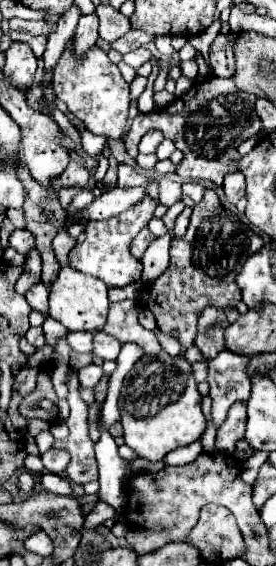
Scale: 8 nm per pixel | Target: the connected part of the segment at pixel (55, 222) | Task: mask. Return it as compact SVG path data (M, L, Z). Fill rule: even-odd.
M20 166L16 170L18 174L18 180L24 184L26 192L28 192L28 200L24 204L24 214L26 214L26 228L36 236L36 248L42 256L42 264L44 264L44 270L42 270L42 282L46 286L50 286L50 282L58 276L58 270L60 270L60 262L54 254L54 248L52 248L52 240L54 236L64 228L64 220L68 216L68 212L62 208L60 200L58 200L58 194L50 194L48 190L42 190L42 186L38 186L38 182L34 182L34 178L30 176L30 172L26 170L26 166Z

